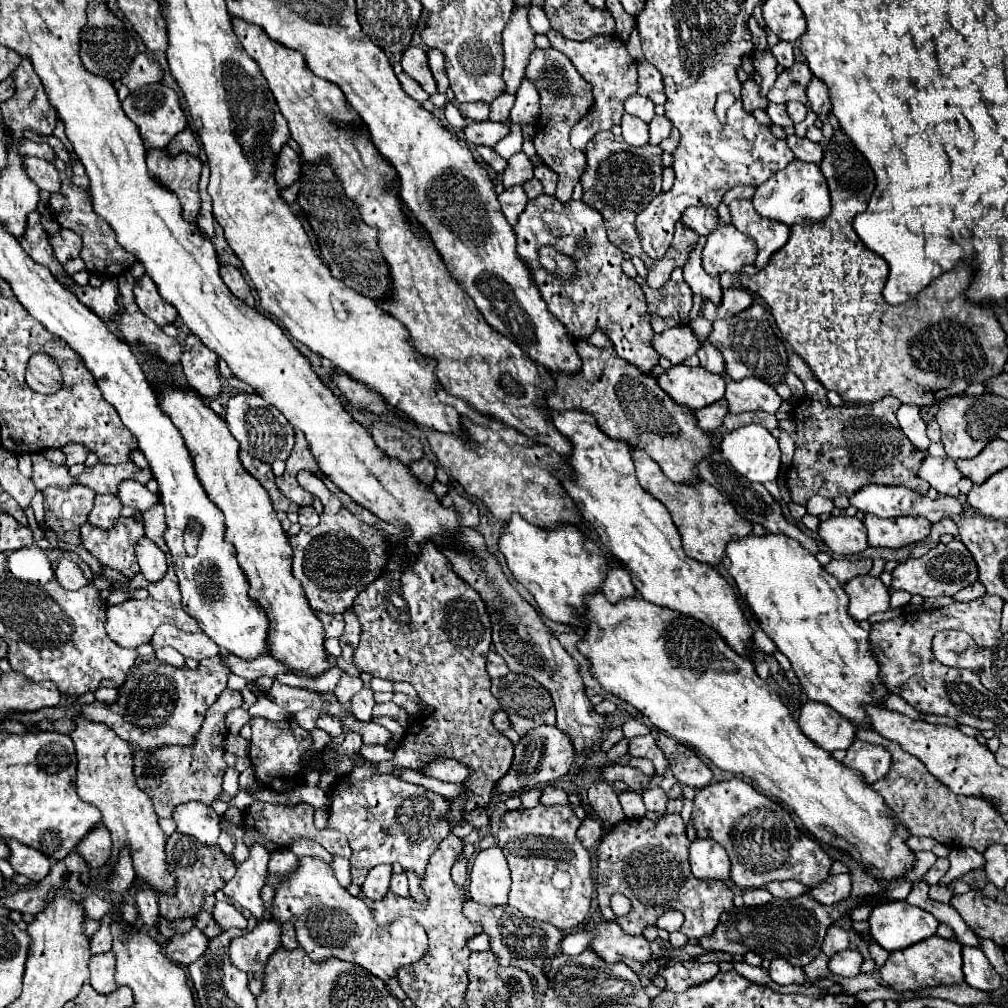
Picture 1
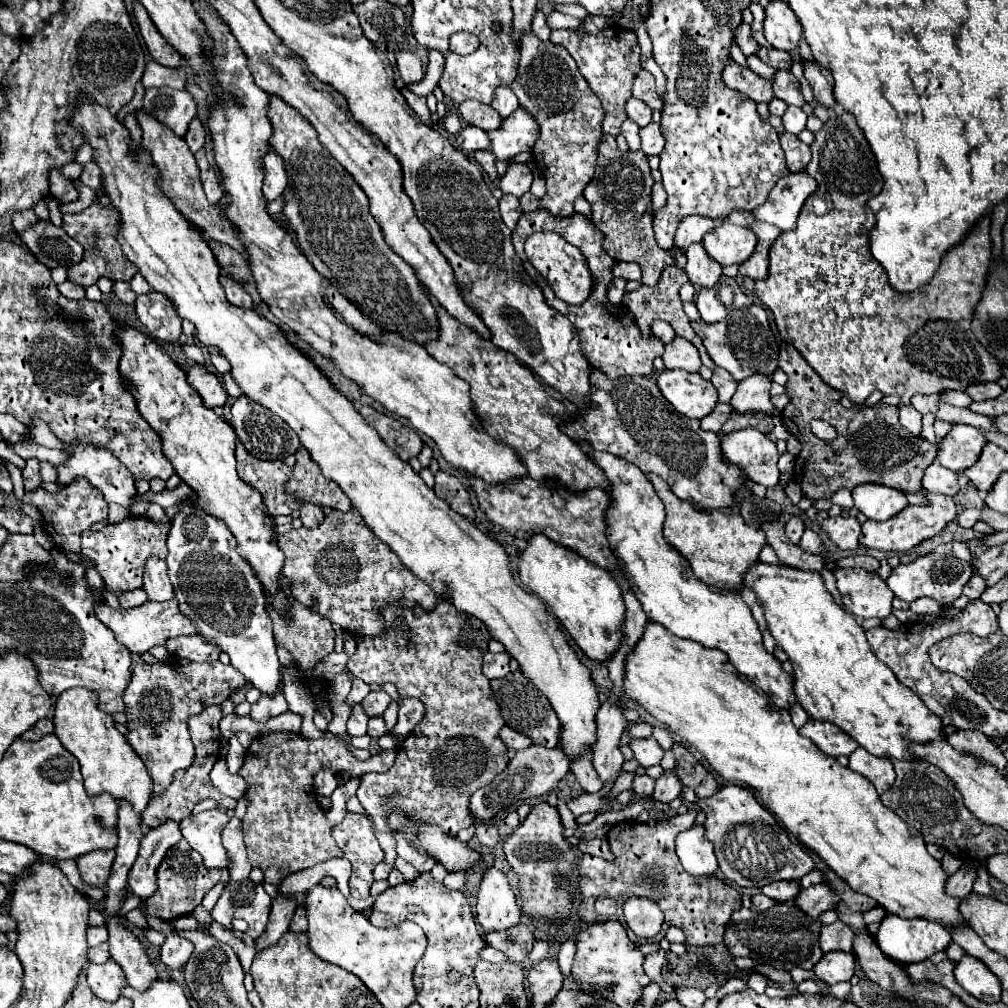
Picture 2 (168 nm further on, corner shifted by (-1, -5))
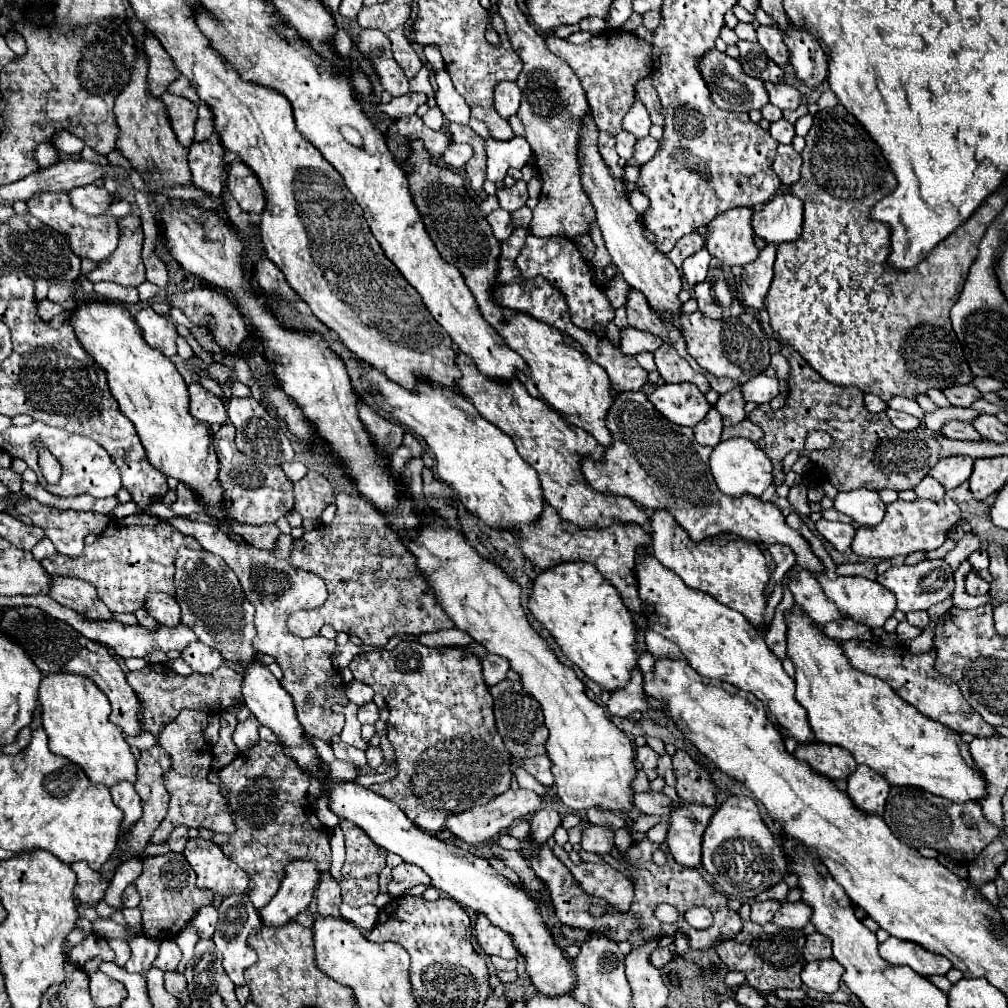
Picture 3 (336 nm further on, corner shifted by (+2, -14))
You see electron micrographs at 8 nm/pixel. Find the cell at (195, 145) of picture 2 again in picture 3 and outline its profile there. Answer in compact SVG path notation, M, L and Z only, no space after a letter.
M200 102L198 104L198 122L196 122L196 142L206 140L214 132L214 114L210 112L210 106Z

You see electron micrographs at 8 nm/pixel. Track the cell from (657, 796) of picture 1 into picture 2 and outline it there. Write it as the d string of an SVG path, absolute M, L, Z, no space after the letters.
M667 771L663 777L656 780L652 797L657 801L673 801L681 794L682 784L673 771Z

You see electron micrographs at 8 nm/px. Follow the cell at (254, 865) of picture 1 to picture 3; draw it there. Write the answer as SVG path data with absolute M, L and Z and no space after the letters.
M236 894L236 896L228 896L222 900L222 904L218 906L218 926L216 926L216 932L212 936L216 948L222 952L224 960L222 960L222 966L224 966L224 972L228 974L228 978L234 982L234 986L242 986L244 984L244 970L256 962L256 952L248 948L248 936L252 930L258 930L262 928L262 920L260 916L256 914L254 906L250 904L250 898L248 894Z

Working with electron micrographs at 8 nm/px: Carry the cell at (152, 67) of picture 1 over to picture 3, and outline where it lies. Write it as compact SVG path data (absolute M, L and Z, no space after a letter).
M180 76L176 82L172 82L170 88L168 88L168 92L170 92L170 94L176 94L176 96L184 96L184 98L188 98L188 100L192 100L192 102L200 102L200 96L198 96L196 88L194 88L194 86L190 84L190 80L186 80L184 76Z

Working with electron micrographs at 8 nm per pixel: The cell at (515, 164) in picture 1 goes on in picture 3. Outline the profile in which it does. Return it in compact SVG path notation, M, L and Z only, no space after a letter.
M518 180L512 188L506 188L502 186L498 192L496 192L496 198L500 202L500 208L506 210L506 212L514 212L518 208L522 208L528 200L528 190L526 190L526 182L524 180Z

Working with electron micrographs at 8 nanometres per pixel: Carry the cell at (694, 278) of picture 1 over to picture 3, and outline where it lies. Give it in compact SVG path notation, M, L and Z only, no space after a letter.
M706 248L698 250L694 256L686 258L684 260L684 266L682 266L682 272L684 272L684 278L690 286L702 282L708 274L708 264L710 264L710 252L706 252Z

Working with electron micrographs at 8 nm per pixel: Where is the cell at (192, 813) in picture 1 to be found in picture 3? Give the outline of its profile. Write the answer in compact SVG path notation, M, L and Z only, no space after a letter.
M198 838L188 840L184 858L196 872L196 886L208 888L214 894L226 898L232 894L242 894L248 888L248 876L238 864L234 864L220 846Z

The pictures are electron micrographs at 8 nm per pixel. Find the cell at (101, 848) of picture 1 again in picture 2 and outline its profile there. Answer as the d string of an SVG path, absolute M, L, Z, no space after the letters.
M113 849L109 851L91 851L87 855L81 855L77 859L77 867L81 873L81 879L89 885L105 885L109 871L113 863Z

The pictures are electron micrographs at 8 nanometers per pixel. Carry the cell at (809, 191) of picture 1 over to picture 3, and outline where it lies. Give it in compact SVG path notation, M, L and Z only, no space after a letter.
M790 192L778 194L762 208L754 210L752 230L766 244L794 242L802 234L802 200Z

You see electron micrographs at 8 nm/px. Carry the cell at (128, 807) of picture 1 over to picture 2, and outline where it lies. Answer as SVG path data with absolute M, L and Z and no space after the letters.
M73 687L57 697L55 703L55 735L63 743L65 749L69 749L81 765L85 791L93 797L101 793L109 793L115 801L129 801L133 811L139 815L145 811L151 793L153 793L153 781L141 763L141 757L131 749L131 745L123 739L123 733L115 729L115 723L111 715L103 713L97 707L97 695L89 689Z

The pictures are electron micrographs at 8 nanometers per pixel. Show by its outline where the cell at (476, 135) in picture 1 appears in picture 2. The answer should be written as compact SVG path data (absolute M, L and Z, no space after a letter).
M467 125L457 137L457 147L465 153L479 151L479 149L489 149L489 135L479 127Z

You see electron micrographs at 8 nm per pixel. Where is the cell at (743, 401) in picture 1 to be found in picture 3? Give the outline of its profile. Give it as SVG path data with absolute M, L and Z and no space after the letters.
M766 374L756 376L754 380L748 380L742 386L742 394L746 402L756 402L756 404L770 402L772 398L778 396L778 378L770 378Z

